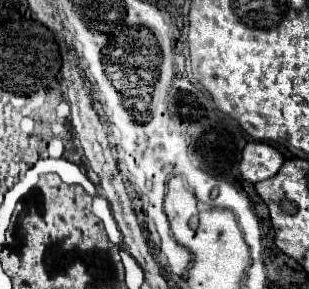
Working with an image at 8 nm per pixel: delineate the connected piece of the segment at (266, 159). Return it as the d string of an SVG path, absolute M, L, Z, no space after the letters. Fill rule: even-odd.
M249 142L243 148L243 158L239 164L239 172L249 182L259 182L275 176L283 164L283 156L279 150L265 142Z

